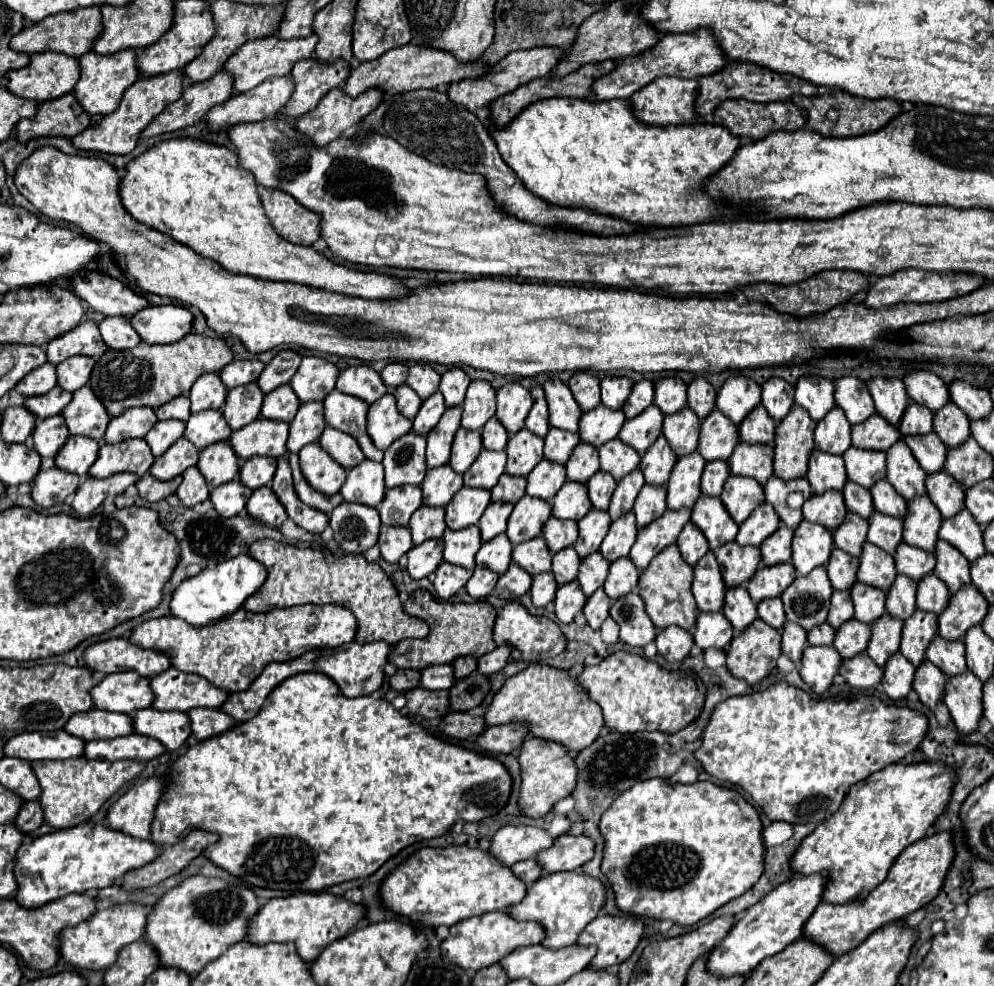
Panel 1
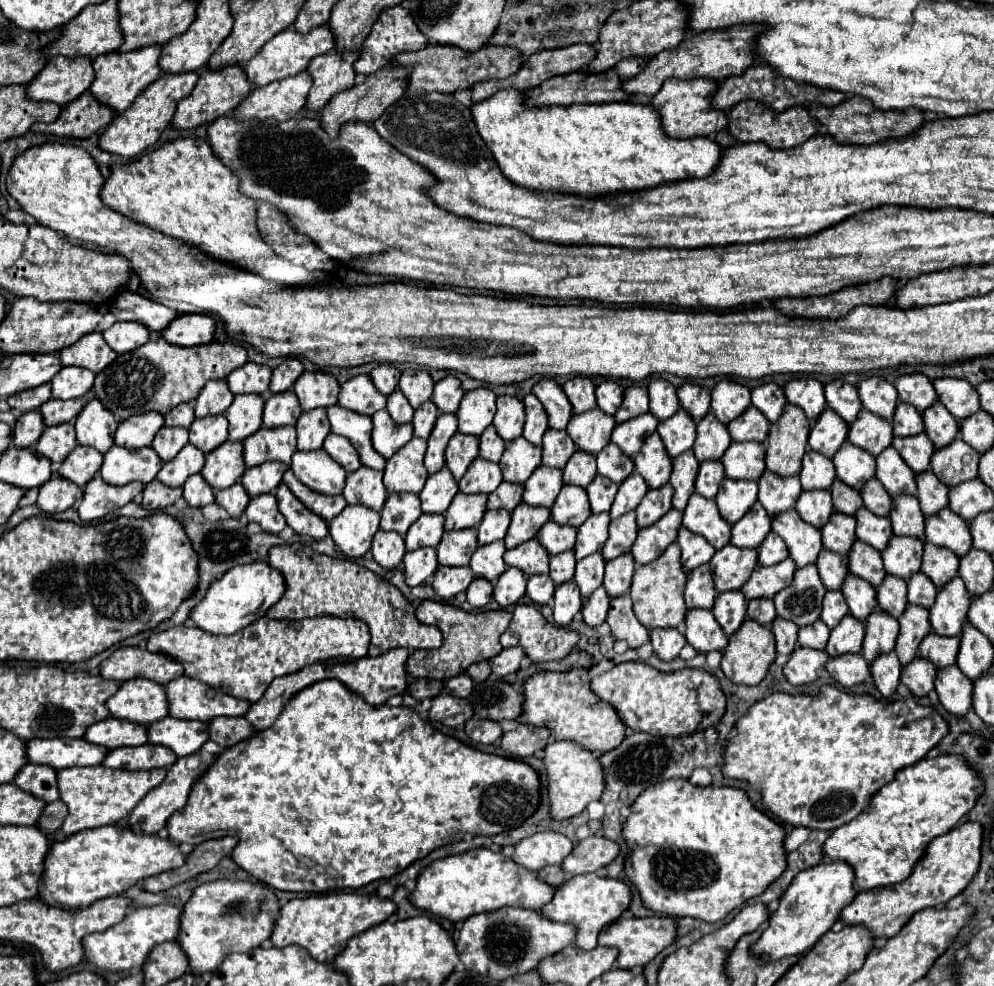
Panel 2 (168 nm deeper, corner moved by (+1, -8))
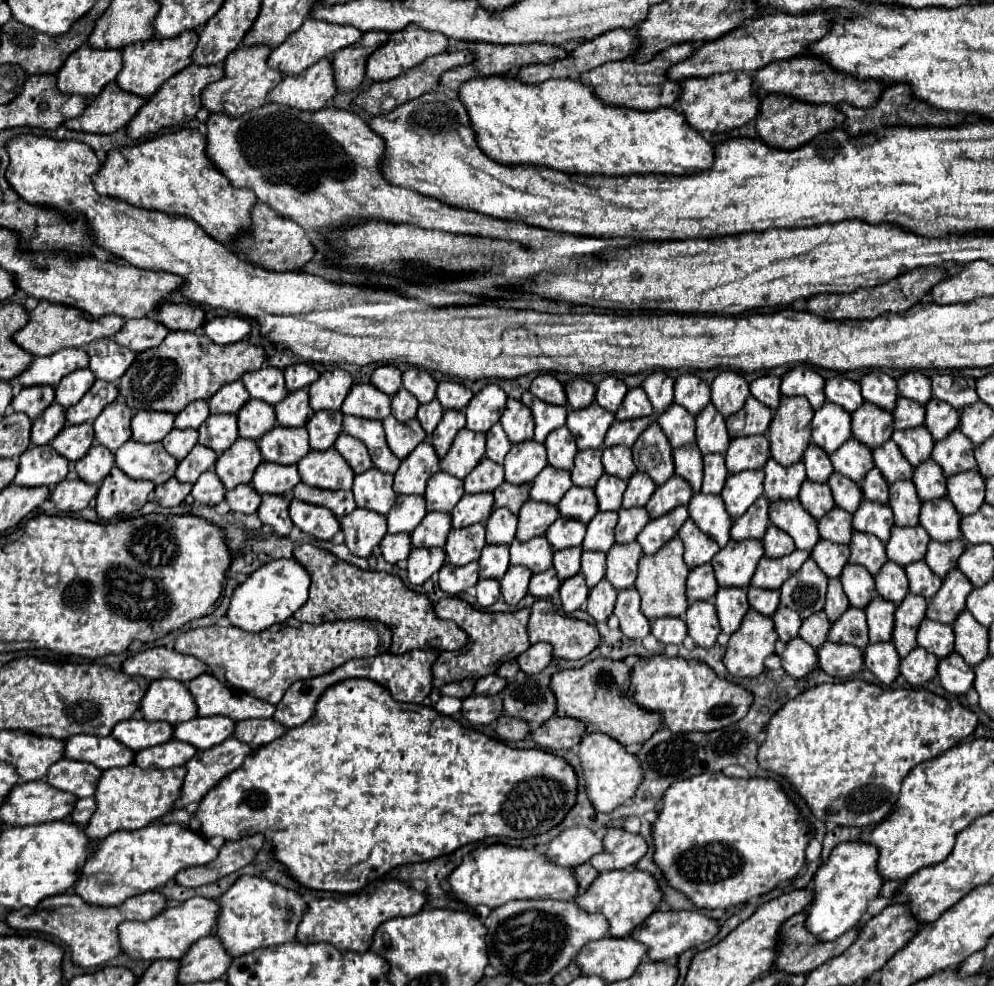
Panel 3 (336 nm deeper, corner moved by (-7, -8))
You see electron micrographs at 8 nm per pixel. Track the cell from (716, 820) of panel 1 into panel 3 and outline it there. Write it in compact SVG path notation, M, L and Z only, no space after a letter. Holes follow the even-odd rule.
M701 773L693 779L683 779L683 781L673 783L673 787L669 787L669 791L663 797L663 807L659 811L659 819L653 823L653 839L655 839L655 863L663 869L671 887L685 893L699 909L731 909L731 907L747 903L751 897L765 895L765 893L773 891L781 881L789 881L795 875L799 875L805 869L805 849L809 845L811 831L809 831L807 823L801 819L795 803L785 795L779 781L765 779L765 777L737 779L737 777L727 777L723 773Z

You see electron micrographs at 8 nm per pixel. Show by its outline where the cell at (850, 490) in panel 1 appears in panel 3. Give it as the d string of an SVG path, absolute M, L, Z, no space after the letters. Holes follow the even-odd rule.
M833 473L827 481L827 485L831 487L833 491L833 499L835 499L835 505L849 511L849 513L855 513L855 509L859 507L859 503L863 501L863 493L861 493L861 487L857 483L853 483L851 479L847 479L845 475L841 473Z

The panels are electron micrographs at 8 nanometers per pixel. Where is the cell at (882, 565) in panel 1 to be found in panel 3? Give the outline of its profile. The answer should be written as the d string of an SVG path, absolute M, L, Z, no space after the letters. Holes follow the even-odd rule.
M853 531L851 541L849 541L849 549L851 549L849 563L863 565L871 575L877 575L877 571L887 561L885 545L875 535L865 535L861 531L859 533Z

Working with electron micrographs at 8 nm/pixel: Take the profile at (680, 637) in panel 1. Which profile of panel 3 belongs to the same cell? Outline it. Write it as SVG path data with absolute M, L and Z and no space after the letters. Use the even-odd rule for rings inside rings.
M659 617L651 625L651 633L665 645L681 645L687 635L687 627L681 617Z

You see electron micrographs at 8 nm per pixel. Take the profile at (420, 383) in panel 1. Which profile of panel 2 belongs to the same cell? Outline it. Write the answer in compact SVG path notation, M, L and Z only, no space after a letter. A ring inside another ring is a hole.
M407 369L399 379L399 389L415 409L431 399L433 385L435 383L425 369Z

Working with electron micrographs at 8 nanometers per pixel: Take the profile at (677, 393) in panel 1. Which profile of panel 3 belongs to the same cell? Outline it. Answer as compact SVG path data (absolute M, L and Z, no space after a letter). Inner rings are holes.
M663 371L651 373L641 383L641 387L647 393L647 397L657 413L663 413L673 403L673 379L669 375L665 375Z

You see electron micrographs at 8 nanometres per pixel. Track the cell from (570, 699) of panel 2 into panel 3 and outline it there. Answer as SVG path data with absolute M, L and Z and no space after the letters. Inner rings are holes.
M593 659L579 669L557 671L551 681L551 689L557 697L557 715L573 717L587 723L587 733L607 733L621 745L633 745L647 741L655 731L659 731L661 715L641 709L629 699L629 677L631 667L623 661L613 659Z

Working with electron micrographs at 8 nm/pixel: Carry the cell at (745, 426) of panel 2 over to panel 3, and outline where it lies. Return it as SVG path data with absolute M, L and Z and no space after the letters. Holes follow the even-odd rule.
M751 397L749 401L745 401L745 407L741 407L741 411L737 411L737 415L733 415L733 421L739 423L737 431L731 431L731 417L727 417L727 431L729 437L747 437L747 435L761 435L767 433L769 423L771 423L773 411L769 407L765 407L763 403L759 403L755 397Z

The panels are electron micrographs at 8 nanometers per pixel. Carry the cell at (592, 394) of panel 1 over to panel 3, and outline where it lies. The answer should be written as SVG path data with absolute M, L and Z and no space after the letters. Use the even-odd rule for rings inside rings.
M573 379L565 383L565 395L571 409L583 409L593 403L595 399L595 387L585 379Z

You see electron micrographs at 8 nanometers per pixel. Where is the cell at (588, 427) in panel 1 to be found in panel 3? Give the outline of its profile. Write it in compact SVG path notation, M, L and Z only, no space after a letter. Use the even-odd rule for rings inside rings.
M591 403L589 407L569 411L567 427L573 433L579 449L601 449L605 433L613 421L615 415L611 411L605 411L597 403Z

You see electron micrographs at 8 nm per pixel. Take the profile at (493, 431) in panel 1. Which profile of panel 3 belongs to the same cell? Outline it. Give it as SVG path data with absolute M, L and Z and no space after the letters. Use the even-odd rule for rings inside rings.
M501 423L493 425L487 433L487 453L485 453L485 457L495 461L495 463L503 463L509 449L511 449L511 441L507 439Z

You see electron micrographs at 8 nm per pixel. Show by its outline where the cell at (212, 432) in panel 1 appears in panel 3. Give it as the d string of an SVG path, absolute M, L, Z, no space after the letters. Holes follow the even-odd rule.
M209 415L209 419L199 427L199 443L211 447L215 453L229 449L237 437L235 415Z

